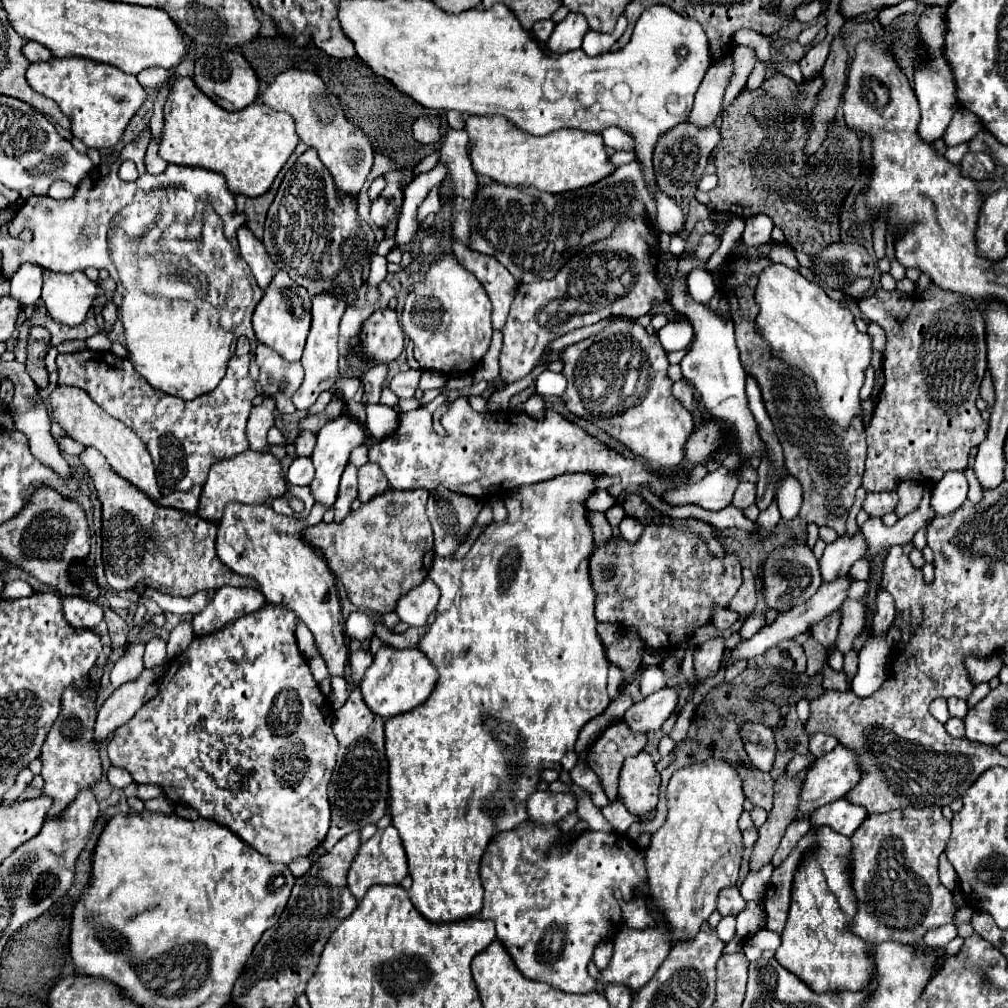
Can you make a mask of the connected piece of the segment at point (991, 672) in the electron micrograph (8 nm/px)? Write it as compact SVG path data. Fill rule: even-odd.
M994 655L990 659L966 657L966 669L970 669L970 677L974 677L974 685L988 683L994 675L1000 673L1002 667L1004 667L1004 661L1000 655Z

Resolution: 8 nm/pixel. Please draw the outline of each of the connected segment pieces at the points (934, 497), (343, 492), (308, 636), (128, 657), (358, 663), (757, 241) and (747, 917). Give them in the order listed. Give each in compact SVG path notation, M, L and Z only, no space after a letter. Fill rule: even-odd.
M962 471L946 473L946 477L942 477L932 489L930 507L938 517L946 517L966 501L966 495L968 495L966 475Z
M348 465L342 473L342 481L340 481L340 493L338 499L334 503L334 521L342 521L352 507L352 501L356 499L356 467Z
M300 621L298 623L298 645L300 645L300 651L306 655L306 657L318 657L320 651L318 651L318 645L314 641L314 635L310 633L310 629Z
M136 643L114 663L112 673L110 673L110 681L114 689L140 677L140 673L144 671L142 655L144 655L144 643Z
M356 651L350 655L350 685L358 685L364 677L364 671L370 667L372 655L366 651Z
M754 215L746 219L746 229L742 233L742 239L746 245L764 245L770 243L770 233L772 233L774 223L766 215Z
M748 901L745 909L736 916L736 934L746 939L763 929L765 924L763 906L755 901Z

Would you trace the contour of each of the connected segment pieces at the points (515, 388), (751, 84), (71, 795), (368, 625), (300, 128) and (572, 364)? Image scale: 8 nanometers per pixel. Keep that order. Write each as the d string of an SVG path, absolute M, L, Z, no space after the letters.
M542 363L536 366L524 379L507 384L503 390L492 393L488 400L488 411L491 413L494 413L494 411L506 411L512 396L528 388L547 368L547 364Z
M756 61L756 65L754 65L754 69L752 69L752 73L750 73L750 77L748 77L748 89L758 89L760 85L762 85L762 81L764 81L764 77L766 77L766 63L764 61Z
M66 689L62 695L62 711L54 721L44 745L42 745L42 777L46 797L52 797L52 809L46 813L46 821L62 815L64 809L78 797L80 791L92 789L102 777L102 765L98 757L98 749L92 743L92 731L96 721L96 689L86 689L86 693L78 693L76 689Z
M354 611L354 613L350 613L350 617L344 623L344 635L348 639L364 641L364 639L374 637L374 627L376 627L376 623L366 613Z
M288 69L280 73L272 85L268 85L266 91L262 91L264 105L272 107L274 111L284 111L296 121L296 133L300 141L304 141L308 147L314 147L318 151L320 161L326 165L326 169L332 173L336 187L342 193L358 195L374 161L372 143L364 137L364 133L354 127L346 117L338 103L338 99L328 93L324 81L310 71L302 69Z
M614 321L602 333L588 337L562 351L564 373L568 377L568 389L562 395L566 407L596 427L606 431L610 437L628 447L634 455L644 457L648 463L658 467L676 467L682 463L684 447L694 431L692 413L672 395L674 381L668 377L668 359L656 335L648 335L644 327L630 321Z

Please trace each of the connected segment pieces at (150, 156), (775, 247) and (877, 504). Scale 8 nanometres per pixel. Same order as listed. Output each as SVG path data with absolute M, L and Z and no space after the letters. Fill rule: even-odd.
M152 139L152 141L150 141L144 163L146 163L146 171L148 171L148 173L154 173L154 175L162 173L162 171L168 167L168 163L166 163L166 161L162 161L162 159L160 159L160 155L158 155L158 141L156 141L156 139Z
M772 241L770 243L770 259L774 263L784 263L786 267L792 267L792 269L798 269L798 261L796 261L796 255L794 255L794 247L790 247L790 243L786 241Z
M880 491L880 493L868 493L862 503L862 509L870 517L884 517L892 513L896 505L898 505L896 491Z

